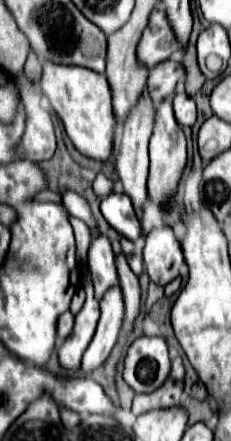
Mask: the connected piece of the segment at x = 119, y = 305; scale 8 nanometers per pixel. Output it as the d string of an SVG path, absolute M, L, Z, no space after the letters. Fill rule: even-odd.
M120 287L110 289L102 301L100 301L100 321L96 327L96 335L92 337L84 357L82 357L82 371L84 373L92 373L94 369L98 369L110 355L112 347L118 341L120 335L120 327L122 327L122 319L124 319L124 301L122 301L122 291Z

